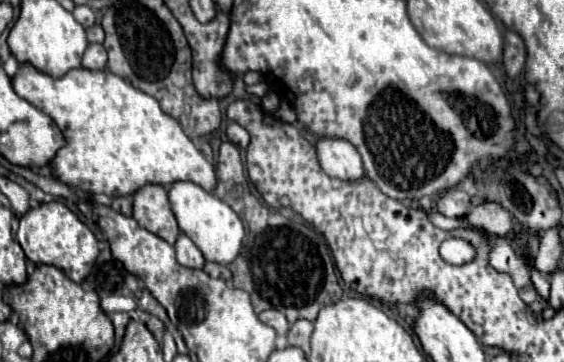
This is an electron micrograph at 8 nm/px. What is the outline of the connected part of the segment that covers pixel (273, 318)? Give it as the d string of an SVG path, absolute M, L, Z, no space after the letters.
M273 309L261 311L261 313L259 313L259 319L261 319L263 323L267 323L269 327L273 327L279 335L287 335L287 331L289 331L289 323L287 323L285 315L281 315L279 311L273 311Z

